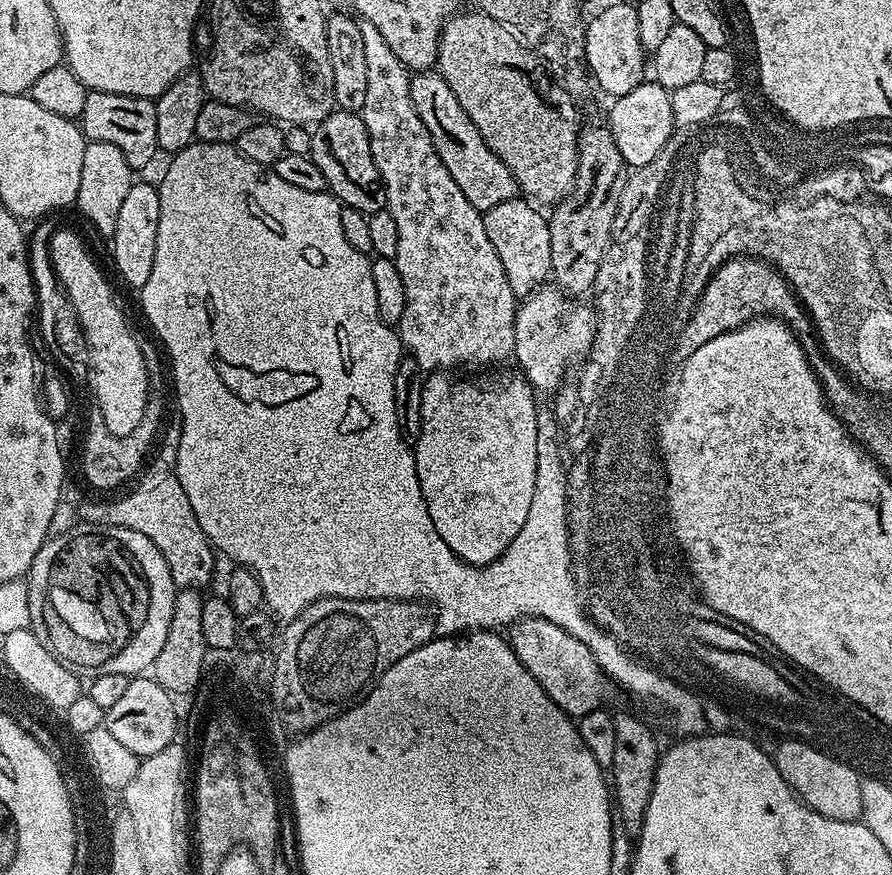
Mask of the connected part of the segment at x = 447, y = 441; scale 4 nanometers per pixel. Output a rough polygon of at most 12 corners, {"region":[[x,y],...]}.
{"region":[[433,372],[414,445],[442,542],[477,566],[526,526],[537,393]]}

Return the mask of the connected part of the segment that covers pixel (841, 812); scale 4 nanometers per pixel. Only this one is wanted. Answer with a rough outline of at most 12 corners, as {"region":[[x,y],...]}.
{"region":[[800,738],[774,754],[793,792],[834,822],[862,817],[860,776]]}

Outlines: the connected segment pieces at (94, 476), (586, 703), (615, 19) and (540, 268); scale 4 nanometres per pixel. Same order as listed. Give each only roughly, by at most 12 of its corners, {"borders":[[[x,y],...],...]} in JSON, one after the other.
{"borders":[[[143,345],[146,414],[115,436],[98,414],[84,436],[84,476],[116,488],[139,470],[165,415],[161,353]],[[524,617],[508,641],[550,699],[579,718],[601,707],[594,654],[554,622]],[[608,4],[585,30],[585,62],[608,98],[646,76],[638,14]],[[527,199],[483,213],[510,290],[531,296],[552,270],[549,221]]]}

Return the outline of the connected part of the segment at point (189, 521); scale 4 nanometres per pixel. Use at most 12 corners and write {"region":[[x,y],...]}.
{"region":[[175,474],[78,516],[142,534],[177,589],[204,590],[217,553]]}

